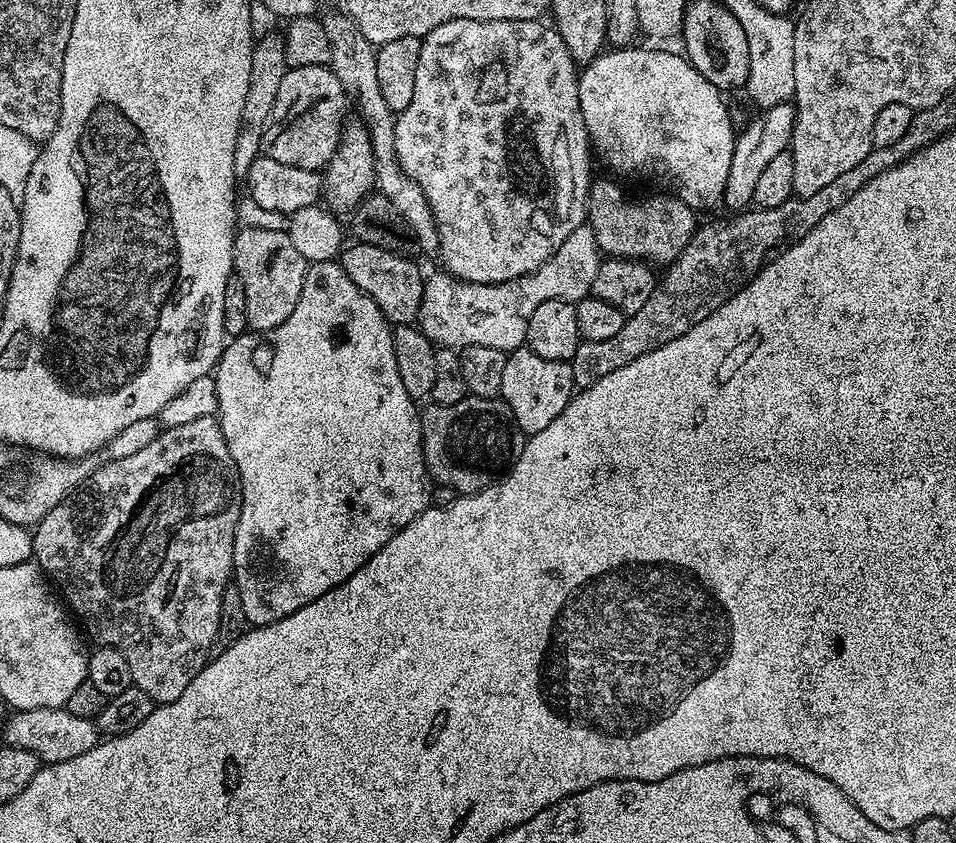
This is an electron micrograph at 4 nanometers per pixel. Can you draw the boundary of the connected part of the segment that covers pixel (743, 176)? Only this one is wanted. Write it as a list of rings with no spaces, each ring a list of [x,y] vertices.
[[[789,102],[765,108],[759,113],[760,120],[752,120],[748,126],[737,135],[734,146],[734,158],[730,158],[730,178],[726,178],[723,207],[729,208],[729,213],[736,214],[747,209],[753,203],[754,186],[758,186],[758,177],[766,162],[770,162],[777,154],[789,151],[792,143],[792,131],[796,125],[796,106]]]

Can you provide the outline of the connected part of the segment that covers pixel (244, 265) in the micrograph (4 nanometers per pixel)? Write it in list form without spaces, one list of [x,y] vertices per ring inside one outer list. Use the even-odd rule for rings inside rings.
[[[241,228],[232,238],[232,267],[246,290],[246,322],[253,333],[273,332],[298,306],[309,261],[298,254],[287,231]]]

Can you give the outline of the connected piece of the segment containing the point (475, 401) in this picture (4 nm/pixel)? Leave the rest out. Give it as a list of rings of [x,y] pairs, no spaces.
[[[469,394],[462,402],[427,407],[420,412],[420,441],[424,464],[436,484],[454,486],[458,494],[481,492],[516,465],[526,437],[503,400]]]

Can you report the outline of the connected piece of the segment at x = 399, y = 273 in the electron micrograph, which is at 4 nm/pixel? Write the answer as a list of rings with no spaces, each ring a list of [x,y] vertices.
[[[359,242],[349,243],[338,257],[342,270],[346,270],[346,278],[350,278],[350,282],[354,282],[358,290],[362,290],[375,302],[378,310],[382,310],[382,314],[392,326],[417,323],[426,276],[425,273],[420,273],[416,262],[407,256],[382,250],[382,246],[370,246]]]

